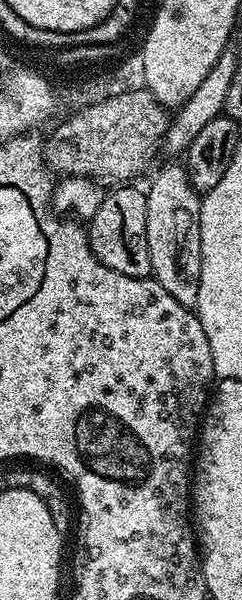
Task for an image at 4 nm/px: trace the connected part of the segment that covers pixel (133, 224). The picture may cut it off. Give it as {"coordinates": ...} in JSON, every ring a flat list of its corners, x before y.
{"coordinates":[[136,186,113,187,91,220,87,221,86,231,90,250,94,250,102,266,118,270,118,274,126,274,130,278,148,278,153,273,146,238,147,198,141,189,139,192,132,187]]}

